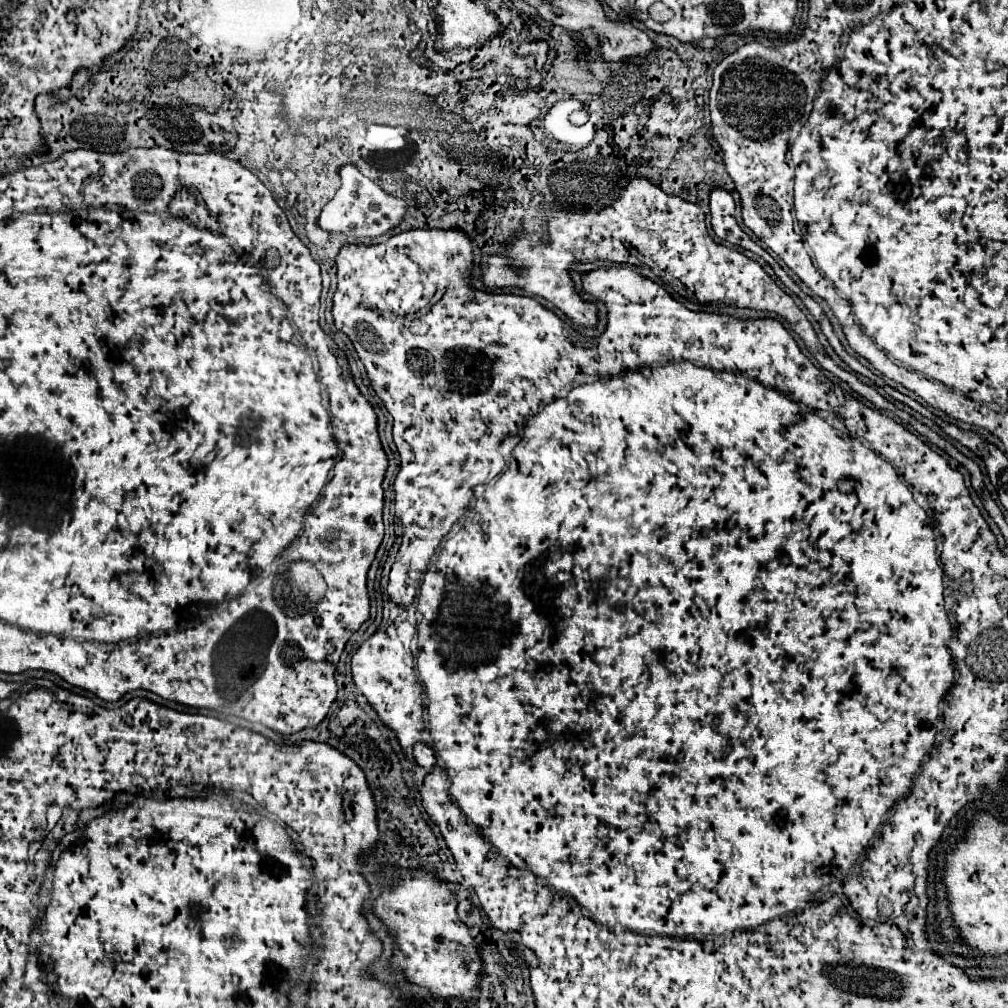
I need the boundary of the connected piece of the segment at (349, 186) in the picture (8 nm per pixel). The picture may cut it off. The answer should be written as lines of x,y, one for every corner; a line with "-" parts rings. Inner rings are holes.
353,164
341,168
341,188
337,190
335,198
323,208
319,216
319,226
329,234
343,234
347,238
379,238
385,232
397,228
407,214
407,200
397,198
385,192
381,186
365,178

